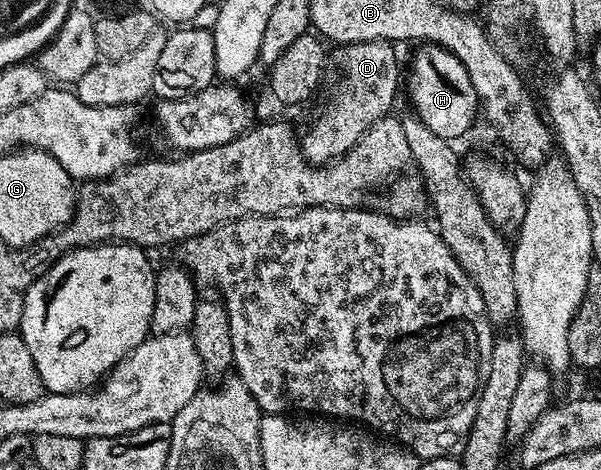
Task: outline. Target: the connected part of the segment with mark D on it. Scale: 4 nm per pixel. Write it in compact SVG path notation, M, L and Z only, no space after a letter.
M392 41L355 42L334 48L331 61L337 64L341 78L329 89L329 98L317 122L300 138L301 154L311 165L328 165L351 151L359 139L379 119L394 112L397 88L403 85L403 69L397 66L397 53Z

